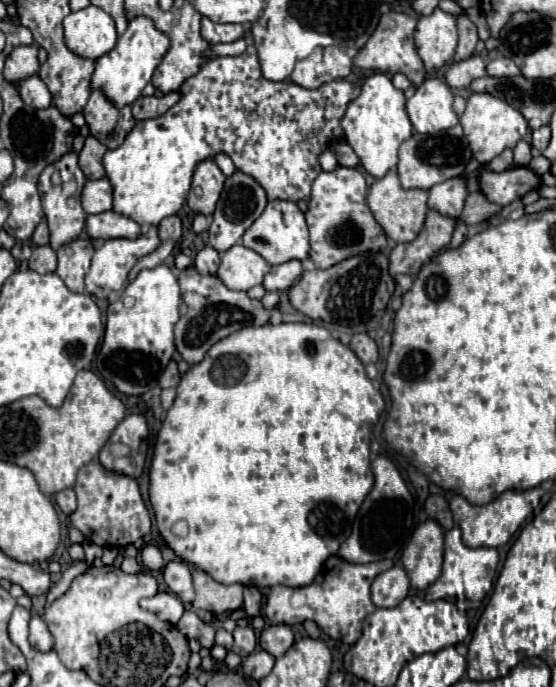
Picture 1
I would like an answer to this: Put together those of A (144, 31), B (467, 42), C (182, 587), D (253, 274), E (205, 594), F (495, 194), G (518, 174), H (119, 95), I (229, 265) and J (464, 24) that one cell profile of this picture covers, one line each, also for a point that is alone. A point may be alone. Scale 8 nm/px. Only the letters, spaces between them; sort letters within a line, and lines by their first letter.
A H
B J
C
D I
E
F G

